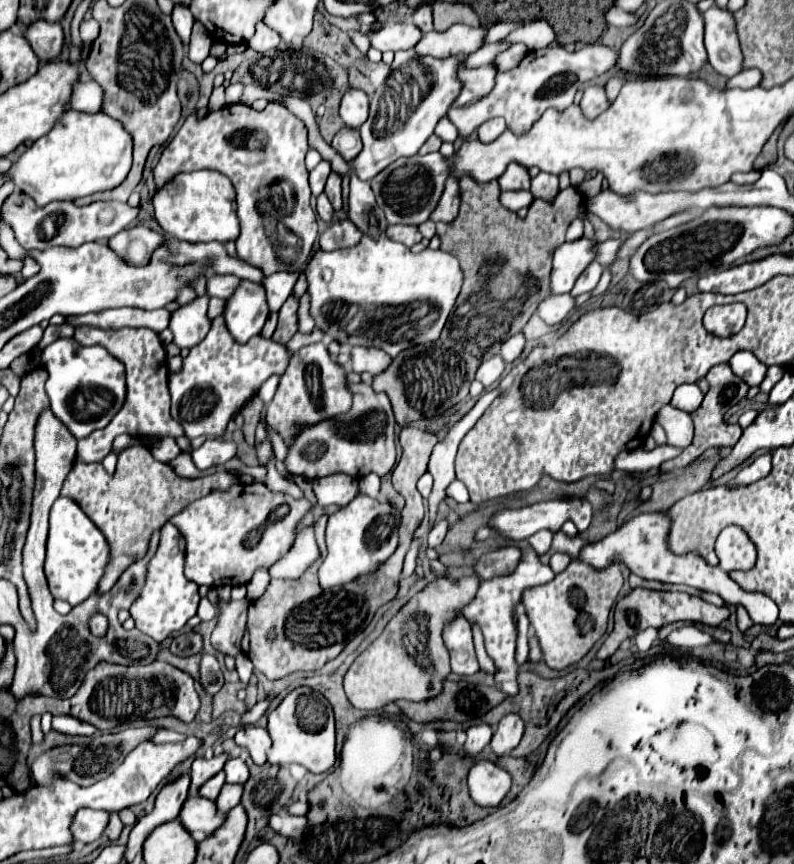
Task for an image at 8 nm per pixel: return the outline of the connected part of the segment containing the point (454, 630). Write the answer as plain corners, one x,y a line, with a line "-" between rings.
456,614
454,620
450,620
444,626
442,636
444,636
444,644
450,652
452,672
460,674
460,676
476,674
480,670
480,666
478,666
478,660
476,660
474,644
472,644
470,622
462,614

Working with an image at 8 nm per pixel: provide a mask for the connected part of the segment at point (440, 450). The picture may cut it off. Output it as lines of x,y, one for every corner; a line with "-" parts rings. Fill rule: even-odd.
494,386
488,392
484,392
480,396
480,400
476,402
476,406
460,420
456,422
446,436
438,442
438,446
434,448
432,456
430,456
430,466
428,472
434,476
434,490
428,498
428,510
430,516
429,531
436,523
436,517
440,502
446,498
446,488
450,482
454,482
454,458
456,458
456,450
460,440
464,438
464,434
478,422
478,418
486,412
486,408
500,396
500,388

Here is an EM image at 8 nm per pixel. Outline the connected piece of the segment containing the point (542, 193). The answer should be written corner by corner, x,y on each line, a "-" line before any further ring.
540,172
536,178
532,178
530,192
534,194
534,198
542,198
542,200
550,202
558,194
558,176

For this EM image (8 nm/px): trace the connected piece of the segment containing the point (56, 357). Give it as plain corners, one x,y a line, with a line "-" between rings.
60,338
60,340
56,340
44,348
42,366
50,374
50,378
46,380
46,394
50,398
52,412
58,420
62,420
68,426
68,430
78,440
88,436
90,432
94,432
98,428
106,428
110,424
110,420
120,412
120,408
126,402
126,370
124,370
124,364
118,358
114,358
106,348
100,348
100,346
84,348
84,346
76,344
74,338

